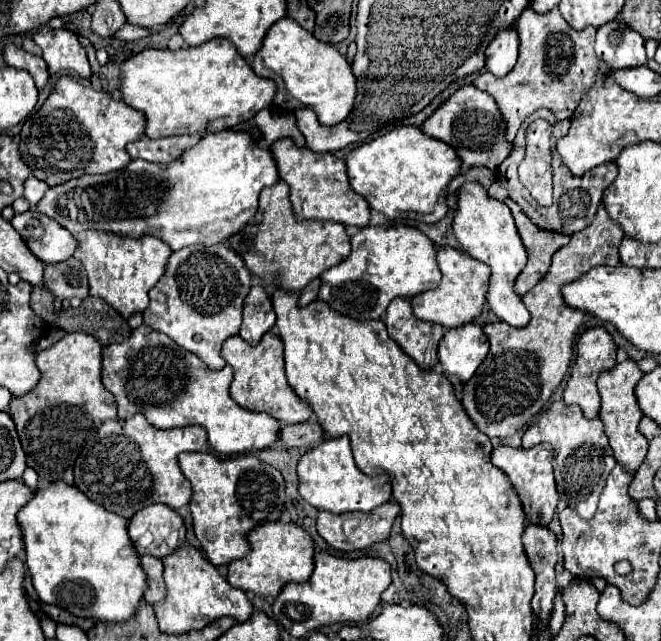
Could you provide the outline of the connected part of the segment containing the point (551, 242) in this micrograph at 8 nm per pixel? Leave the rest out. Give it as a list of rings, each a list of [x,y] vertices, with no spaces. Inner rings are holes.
[[[507,199],[505,203],[509,205],[509,209],[515,217],[517,231],[523,239],[527,253],[529,253],[529,261],[527,261],[525,269],[521,271],[521,275],[517,277],[517,285],[515,285],[515,291],[519,295],[525,295],[547,275],[547,269],[551,267],[553,253],[559,247],[567,245],[571,241],[571,235],[541,229],[541,227],[533,225],[533,221],[523,213],[523,209],[513,199]]]

